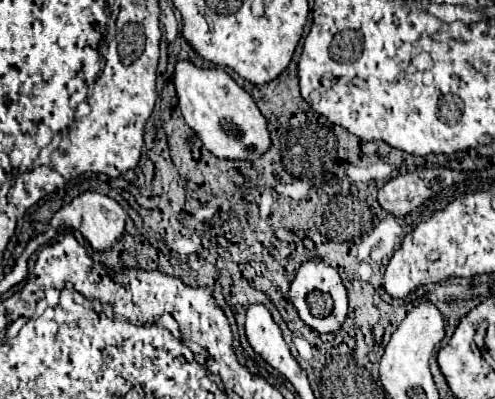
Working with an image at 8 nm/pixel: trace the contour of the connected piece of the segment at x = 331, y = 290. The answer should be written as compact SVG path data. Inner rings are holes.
M305 262L305 264L299 266L299 270L295 272L295 278L293 278L293 282L291 282L289 300L291 300L291 304L297 308L299 318L301 318L309 328L313 328L313 330L319 332L319 334L337 332L337 330L341 328L341 324L345 322L345 318L347 318L347 306L349 306L349 302L347 302L347 290L345 290L345 286L343 286L341 276L337 274L337 270L331 268L329 264L323 264L323 262ZM311 292L323 292L323 294L329 294L329 296L333 298L333 310L331 310L329 316L319 318L319 316L313 316L313 314L311 314L309 304L307 304L307 296L309 296Z

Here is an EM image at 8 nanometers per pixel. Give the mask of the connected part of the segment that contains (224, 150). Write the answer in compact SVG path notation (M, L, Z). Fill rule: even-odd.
M177 62L173 78L179 108L185 122L197 132L203 146L217 158L225 160L257 160L271 148L271 132L265 116L253 98L239 88L223 70L201 70L191 62Z

